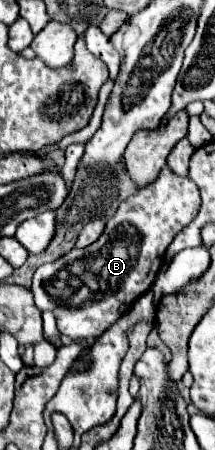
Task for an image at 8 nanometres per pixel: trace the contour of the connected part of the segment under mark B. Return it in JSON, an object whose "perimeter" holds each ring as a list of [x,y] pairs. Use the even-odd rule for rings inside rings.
{"perimeter":[[[166,165],[154,183],[148,183],[120,203],[94,245],[72,249],[64,257],[36,269],[30,287],[36,307],[40,311],[52,311],[58,331],[74,341],[102,335],[106,327],[116,323],[152,287],[168,245],[196,217],[198,207],[198,187],[188,177],[172,173]],[[136,207],[142,211],[136,211]]]}

